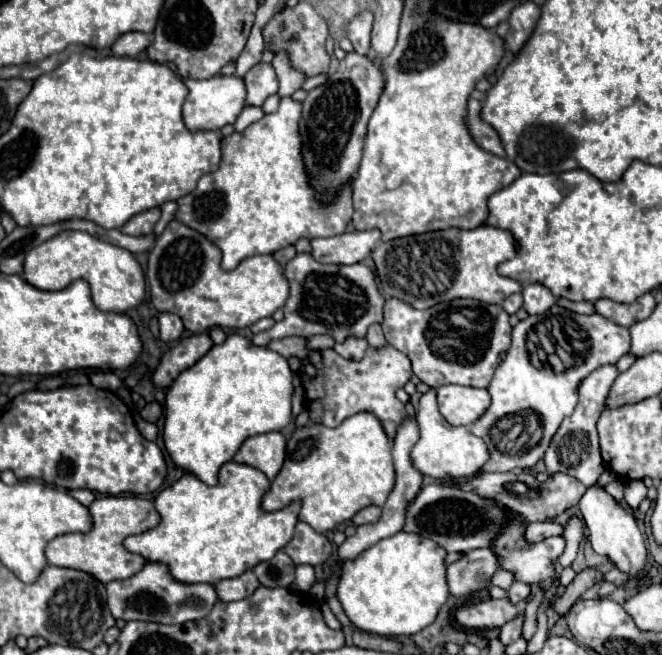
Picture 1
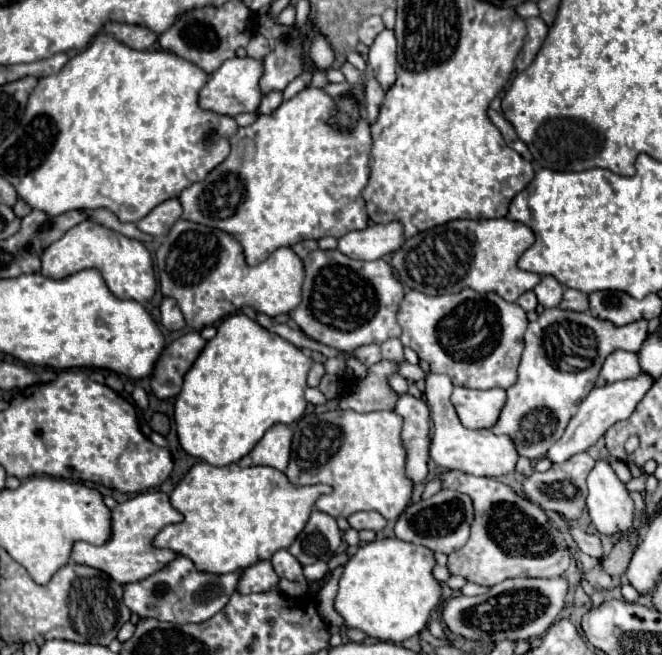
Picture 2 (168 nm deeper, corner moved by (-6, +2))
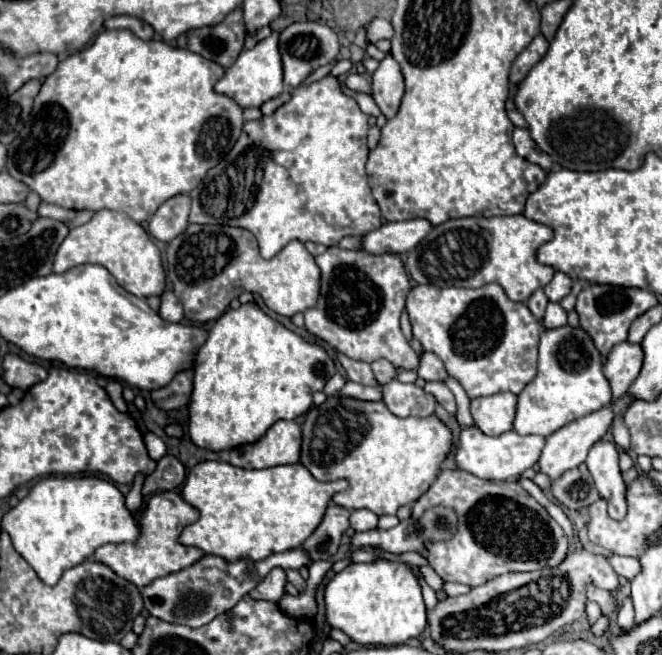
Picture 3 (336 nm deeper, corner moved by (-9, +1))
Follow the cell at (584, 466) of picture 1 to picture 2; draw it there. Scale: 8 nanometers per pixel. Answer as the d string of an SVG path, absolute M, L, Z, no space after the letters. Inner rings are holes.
M615 350L607 356L603 370L599 374L597 386L613 384L619 380L631 380L631 378L637 378L639 372L641 372L641 368L639 368L639 358L635 352Z

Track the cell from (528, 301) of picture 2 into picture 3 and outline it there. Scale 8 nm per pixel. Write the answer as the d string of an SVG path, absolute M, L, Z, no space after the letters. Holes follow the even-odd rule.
M538 289L538 291L534 291L534 293L530 295L530 299L528 299L526 305L528 305L528 309L532 311L532 315L534 315L536 319L542 319L542 317L544 317L544 311L546 311L546 305L548 305L548 299L546 299L544 291Z

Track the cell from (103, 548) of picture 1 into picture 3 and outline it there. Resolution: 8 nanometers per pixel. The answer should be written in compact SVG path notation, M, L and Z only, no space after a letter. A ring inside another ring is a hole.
M160 491L150 497L148 505L140 513L140 537L134 543L98 547L94 551L94 561L108 565L118 577L124 577L126 581L142 589L158 577L166 577L184 567L190 567L204 555L196 547L186 547L178 543L182 527L194 523L196 519L198 511L192 505L188 505L176 491Z

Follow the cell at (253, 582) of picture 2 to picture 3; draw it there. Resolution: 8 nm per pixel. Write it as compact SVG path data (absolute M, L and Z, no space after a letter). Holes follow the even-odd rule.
M274 567L262 583L254 591L250 591L250 597L254 599L266 599L266 601L278 601L284 595L284 585L286 585L286 573L280 567Z

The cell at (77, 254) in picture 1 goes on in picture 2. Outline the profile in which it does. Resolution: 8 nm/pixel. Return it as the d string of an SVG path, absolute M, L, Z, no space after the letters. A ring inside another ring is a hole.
M83 220L81 224L67 230L61 240L53 242L43 252L41 262L43 262L41 274L47 278L55 278L55 280L61 280L61 278L75 274L79 270L85 270L85 268L97 268L97 270L101 270L109 290L117 298L137 300L141 304L149 302L157 290L153 260L151 260L149 250L145 248L145 244L135 238L127 238L127 236L123 236L111 228L105 228L97 222L91 222L91 220Z

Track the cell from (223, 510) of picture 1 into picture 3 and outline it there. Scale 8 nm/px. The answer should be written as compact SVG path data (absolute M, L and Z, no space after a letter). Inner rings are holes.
M204 461L192 467L182 489L182 499L190 503L192 507L196 507L200 517L196 523L184 527L178 541L182 545L198 547L200 551L208 555L218 555L230 563L238 559L262 561L270 557L272 553L282 553L282 551L300 547L322 521L332 495L338 491L344 491L346 487L348 487L348 481L332 481L332 483L316 481L310 475L310 471L298 463L256 471L256 469L240 469L226 461Z

